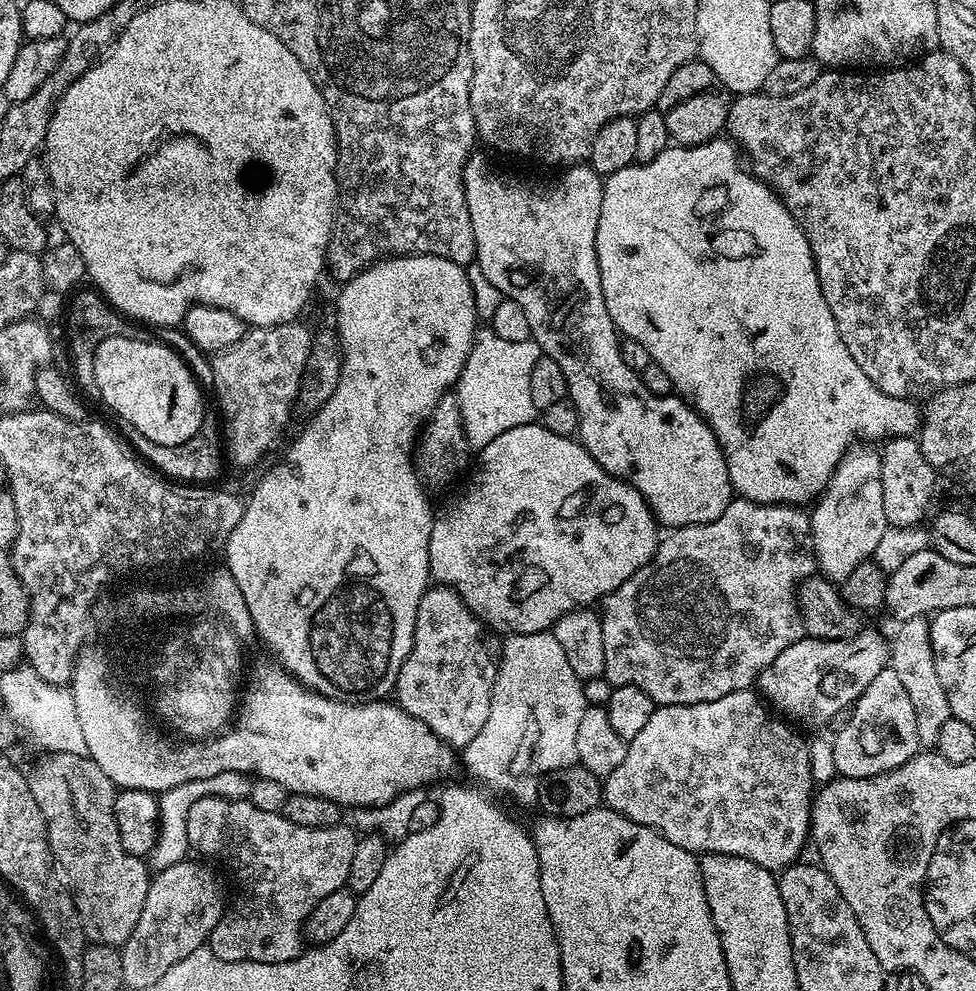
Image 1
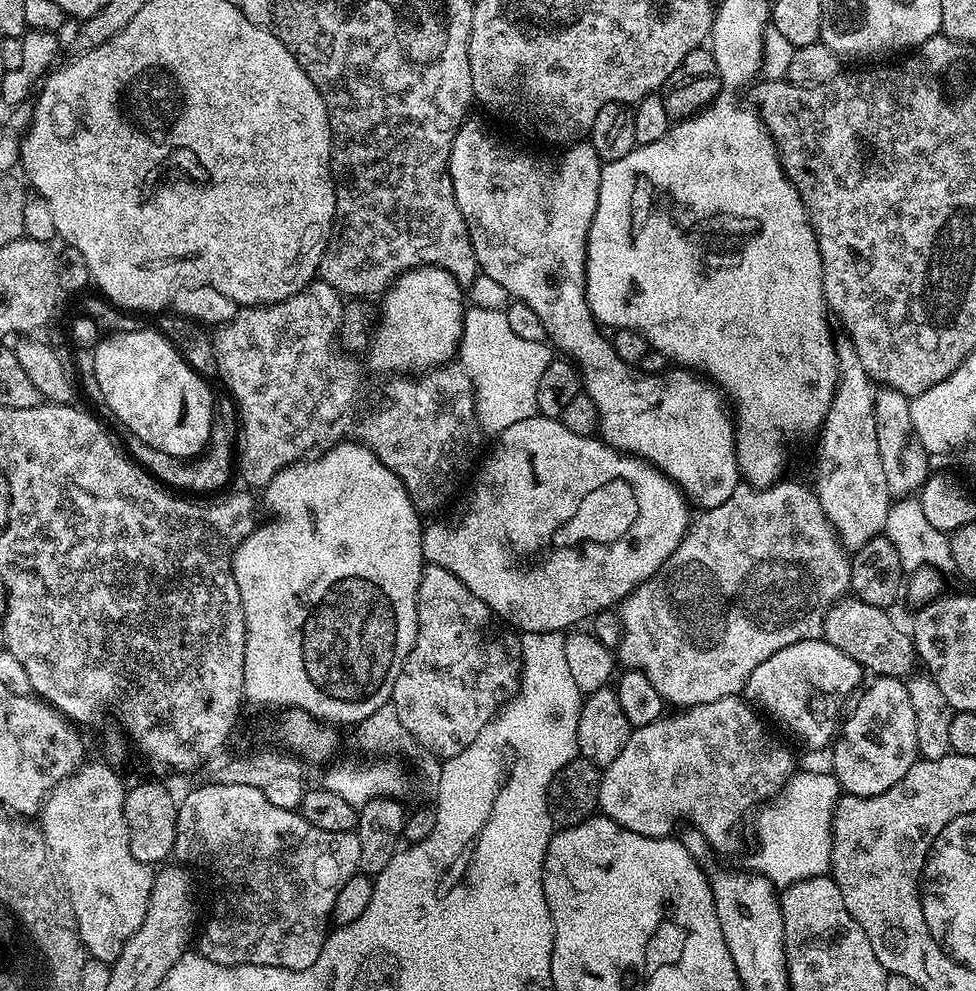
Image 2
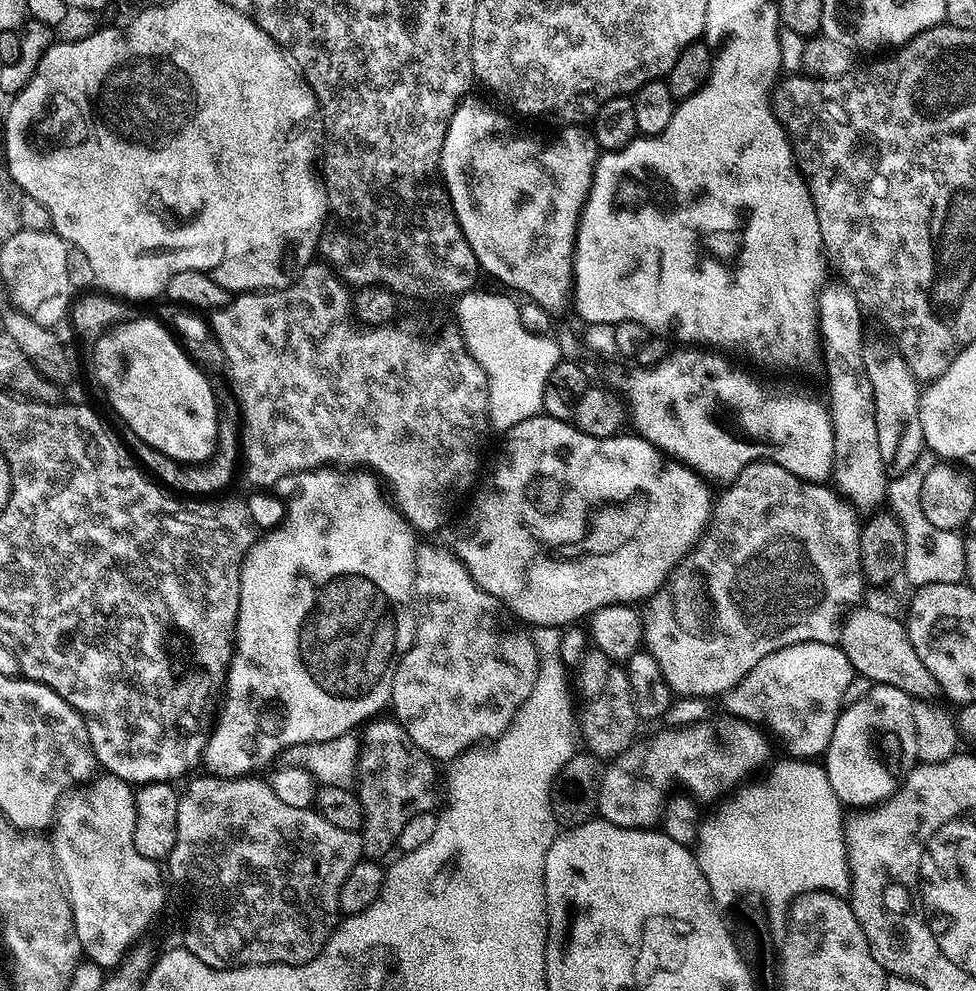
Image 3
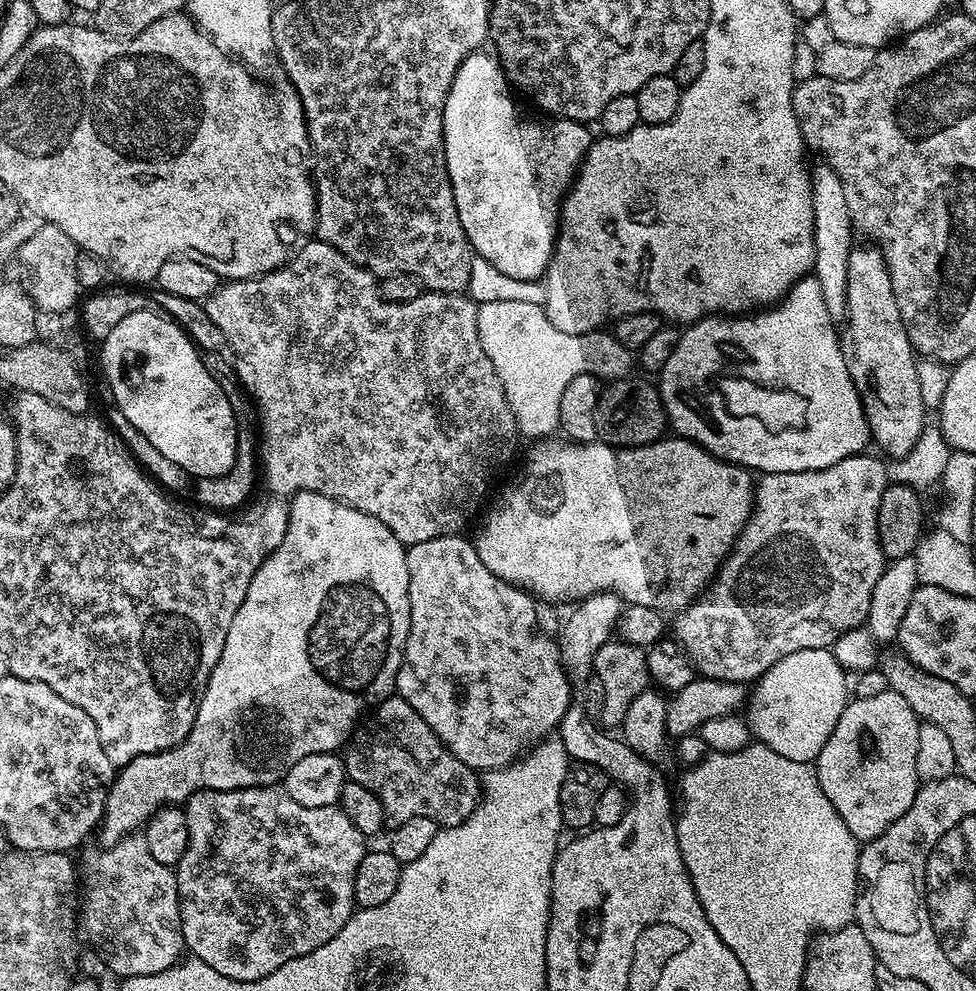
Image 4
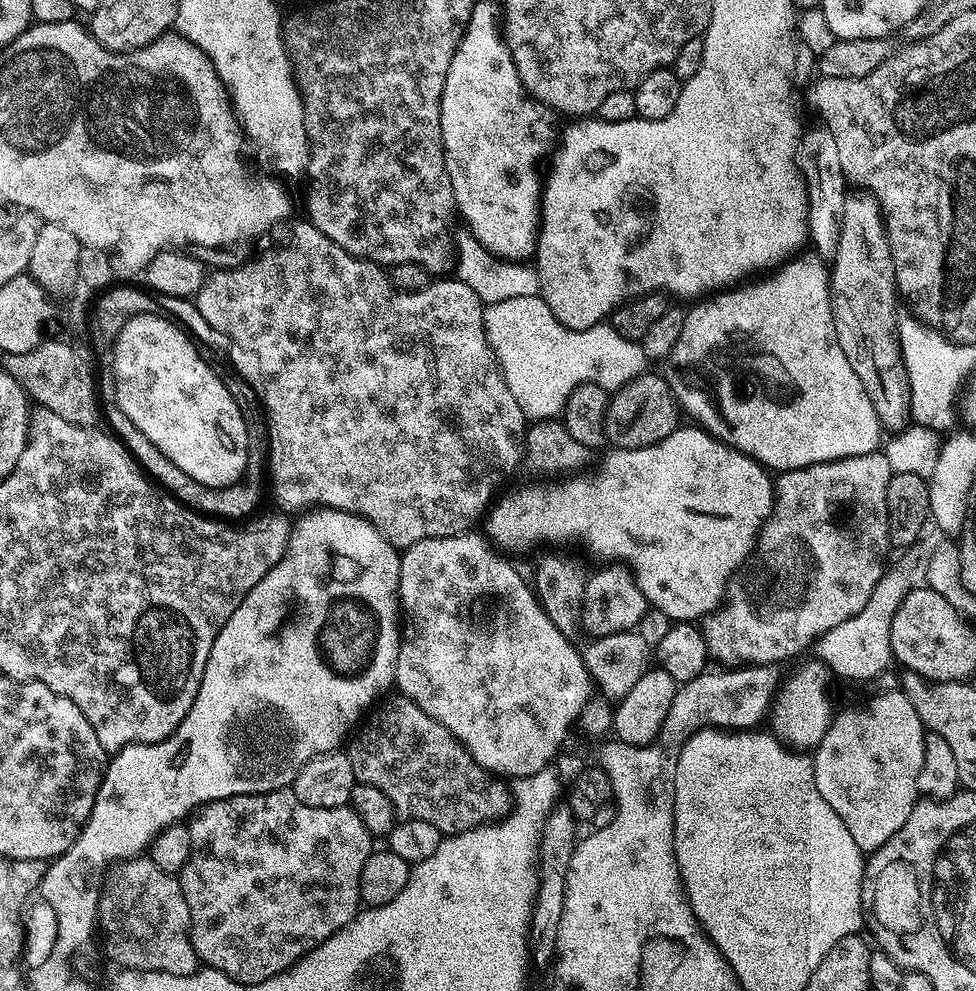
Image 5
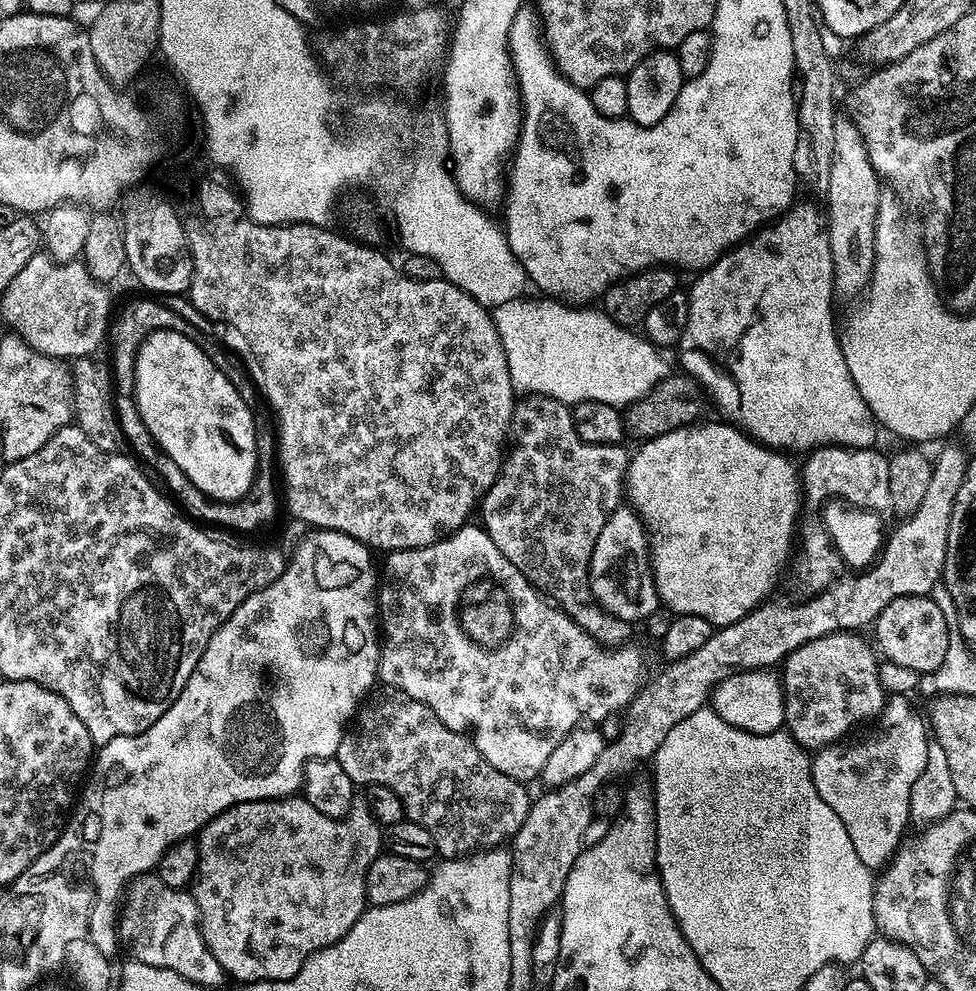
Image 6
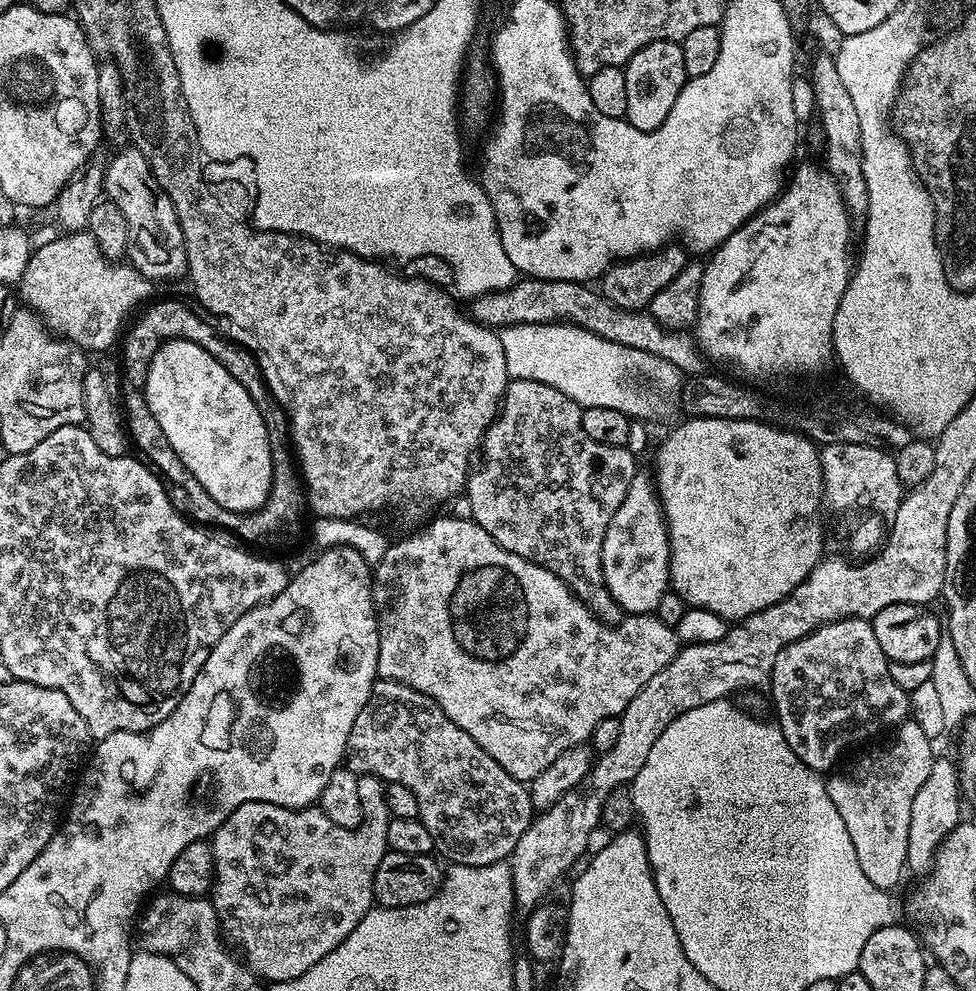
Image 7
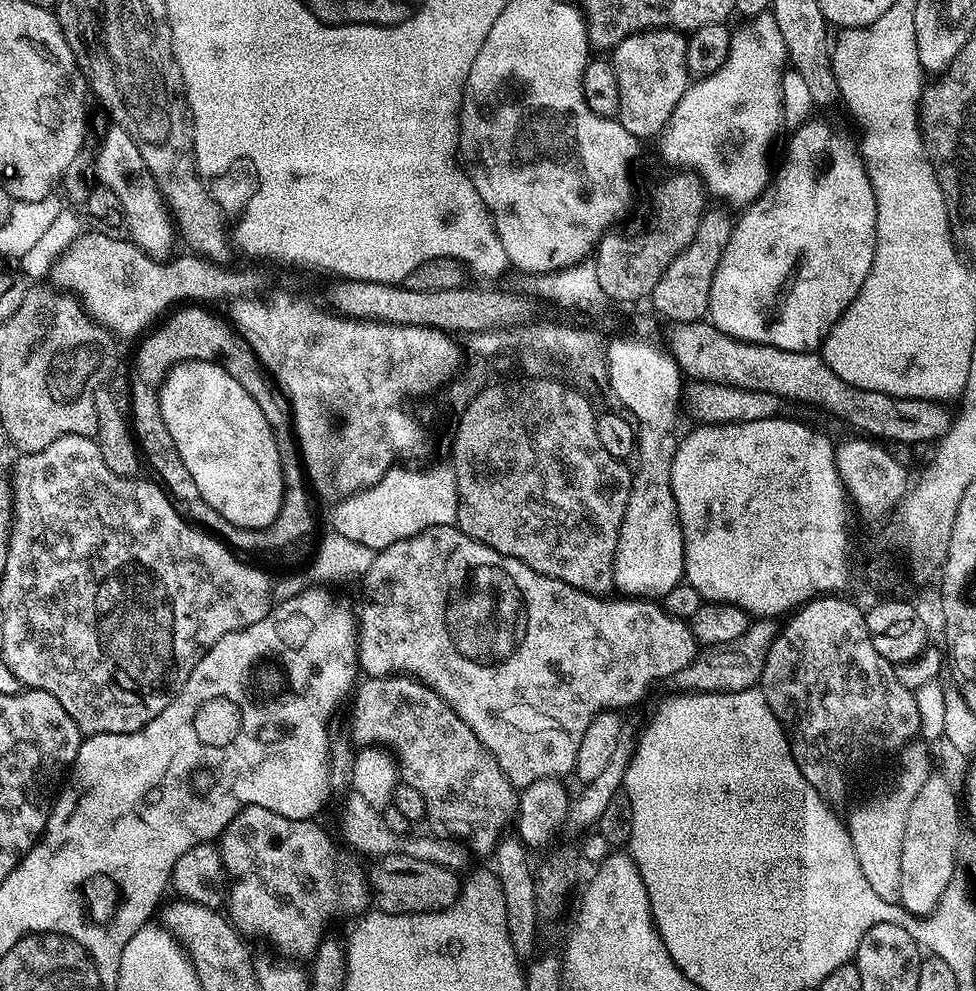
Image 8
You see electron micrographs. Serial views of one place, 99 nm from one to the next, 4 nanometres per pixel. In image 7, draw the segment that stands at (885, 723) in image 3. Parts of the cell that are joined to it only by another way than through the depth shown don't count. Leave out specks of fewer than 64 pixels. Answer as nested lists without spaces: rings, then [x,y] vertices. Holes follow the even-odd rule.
[[[913,719],[905,720],[893,732],[896,733],[885,748],[862,757],[852,772],[829,775],[826,780],[830,802],[834,802],[838,814],[842,814],[842,822],[846,822],[862,874],[866,874],[874,886],[885,890],[892,890],[900,875],[905,875],[910,809],[914,806],[914,794],[918,794],[922,782],[926,782],[934,759],[929,738]]]

